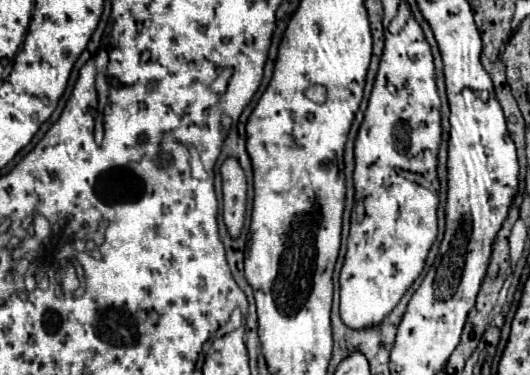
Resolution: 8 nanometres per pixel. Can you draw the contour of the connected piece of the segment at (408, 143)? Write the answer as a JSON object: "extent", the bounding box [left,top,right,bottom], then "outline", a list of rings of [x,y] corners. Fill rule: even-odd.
{"extent":[340,20,442,330],"outline":[[[410,20],[400,34],[390,34],[386,30],[386,44],[376,74],[374,88],[354,142],[354,188],[360,196],[356,206],[364,208],[362,218],[354,218],[350,224],[348,252],[340,272],[340,316],[342,322],[352,330],[362,330],[368,326],[378,326],[394,310],[406,290],[422,274],[430,246],[438,236],[438,148],[442,140],[440,126],[440,96],[434,82],[432,52],[424,38],[422,28]],[[406,174],[422,176],[430,186],[422,186],[416,178],[406,178]]]}

